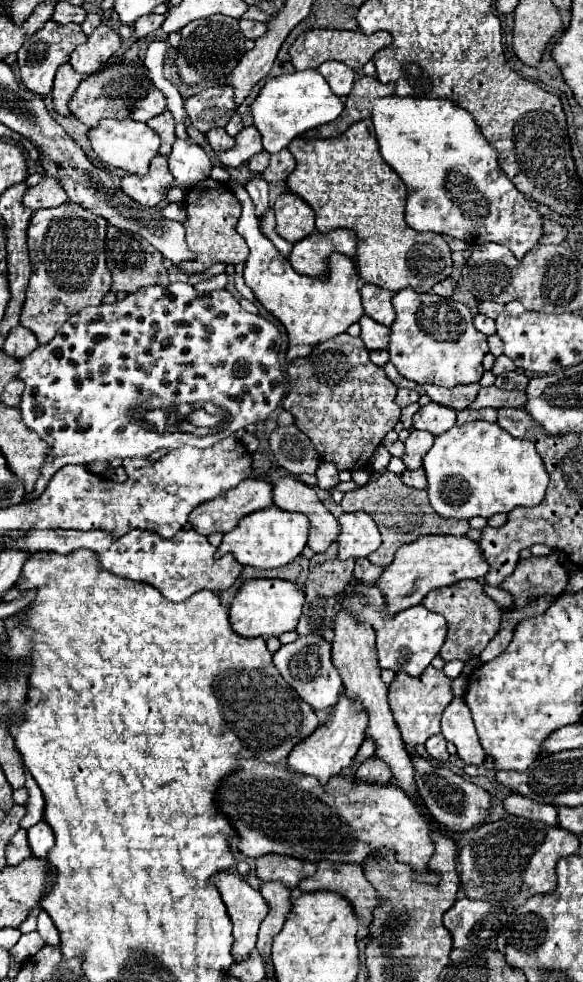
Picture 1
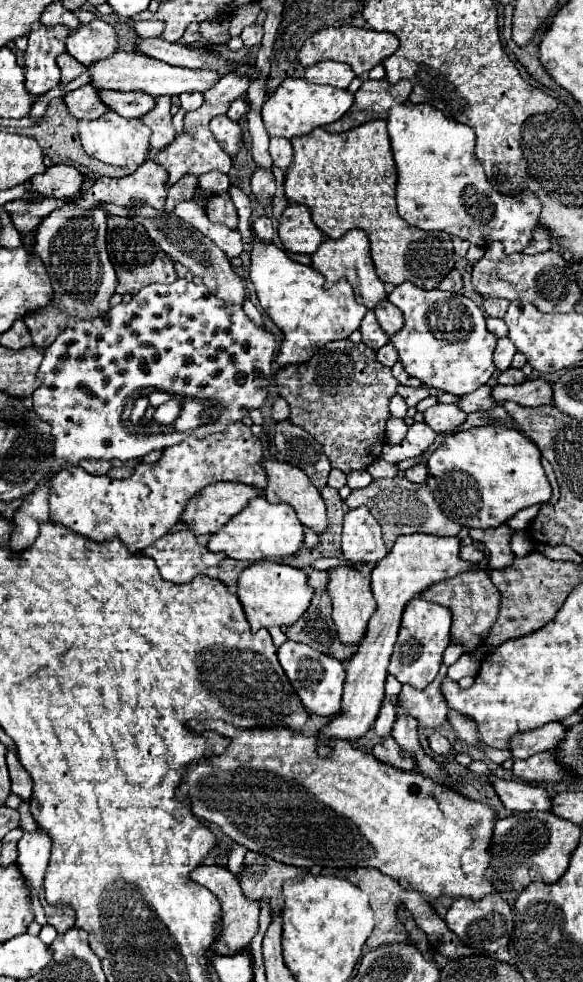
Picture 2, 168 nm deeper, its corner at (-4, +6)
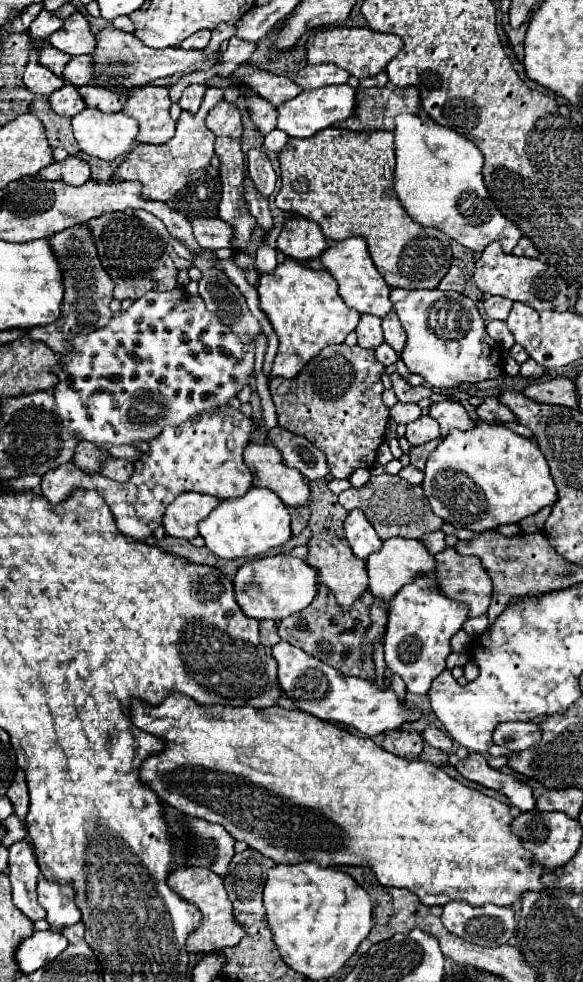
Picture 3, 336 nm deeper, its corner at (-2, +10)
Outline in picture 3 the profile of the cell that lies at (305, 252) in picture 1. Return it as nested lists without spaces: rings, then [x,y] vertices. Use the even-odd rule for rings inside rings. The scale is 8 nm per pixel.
[[[350,237],[334,247],[328,247],[326,253],[320,257],[322,265],[332,273],[332,277],[338,281],[338,293],[346,301],[348,307],[356,309],[358,313],[370,313],[376,317],[384,317],[392,311],[392,303],[388,299],[390,287],[374,267],[370,253],[366,249],[364,237]]]

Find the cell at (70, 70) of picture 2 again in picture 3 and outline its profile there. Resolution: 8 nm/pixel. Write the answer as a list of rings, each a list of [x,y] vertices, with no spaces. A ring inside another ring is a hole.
[[[46,47],[46,49],[42,49],[42,51],[38,53],[38,61],[40,61],[44,67],[48,67],[52,73],[56,73],[56,75],[62,73],[64,65],[68,63],[68,59],[70,59],[68,55],[60,53],[60,51],[54,49],[54,47]]]

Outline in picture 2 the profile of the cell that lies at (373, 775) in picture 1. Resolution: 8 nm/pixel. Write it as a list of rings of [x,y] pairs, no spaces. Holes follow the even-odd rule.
[[[386,737],[386,739],[380,741],[378,745],[374,745],[372,755],[374,755],[378,761],[382,761],[382,763],[386,763],[386,765],[392,765],[392,767],[396,767],[396,769],[400,769],[400,771],[412,771],[412,769],[414,769],[412,757],[408,757],[408,755],[398,747],[398,743],[394,741],[394,737]]]

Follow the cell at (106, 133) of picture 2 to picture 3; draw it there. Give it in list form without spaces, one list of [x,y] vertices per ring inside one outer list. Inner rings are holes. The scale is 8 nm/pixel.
[[[86,107],[72,117],[72,131],[84,153],[114,161],[132,149],[138,125],[124,113],[102,113]]]

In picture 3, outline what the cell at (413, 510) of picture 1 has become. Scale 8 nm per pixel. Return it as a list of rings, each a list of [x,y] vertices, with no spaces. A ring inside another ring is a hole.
[[[372,475],[370,481],[360,489],[348,489],[338,495],[340,505],[346,511],[360,509],[372,527],[376,529],[378,537],[390,539],[390,537],[404,537],[404,539],[418,539],[424,533],[438,531],[442,527],[442,519],[436,517],[428,505],[428,499],[424,497],[424,491],[420,485],[410,485],[402,481],[398,475]]]

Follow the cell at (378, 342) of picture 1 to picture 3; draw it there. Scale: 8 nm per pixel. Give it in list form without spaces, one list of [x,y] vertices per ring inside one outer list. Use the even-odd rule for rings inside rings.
[[[362,315],[358,327],[356,327],[356,335],[358,335],[358,345],[364,349],[376,349],[378,345],[384,343],[384,335],[382,335],[382,319],[380,317],[372,317],[372,315]]]

